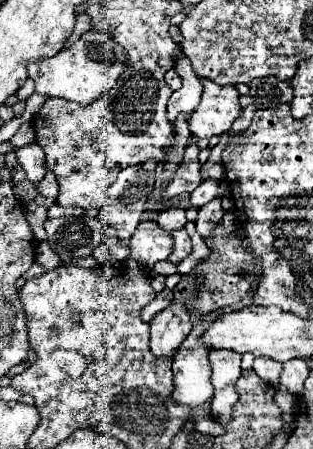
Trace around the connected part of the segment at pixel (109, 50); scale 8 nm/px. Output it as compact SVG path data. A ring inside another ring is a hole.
M87 31L69 49L59 51L55 57L27 65L29 77L35 81L35 93L43 97L61 97L67 101L89 105L107 93L119 75L127 69L127 51L119 47L109 35Z

